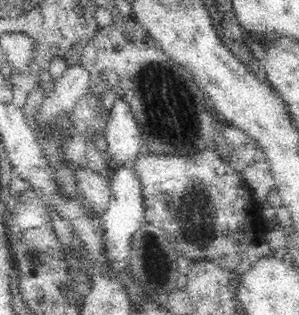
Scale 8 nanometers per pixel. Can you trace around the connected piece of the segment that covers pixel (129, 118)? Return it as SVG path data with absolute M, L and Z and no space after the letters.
M119 97L112 107L111 119L104 131L108 143L106 157L112 167L132 161L143 145L143 133L132 104Z

